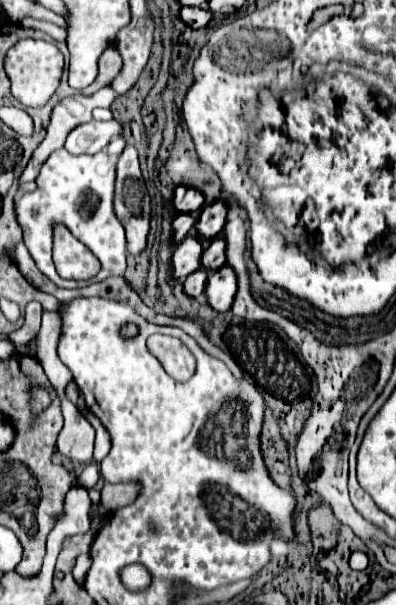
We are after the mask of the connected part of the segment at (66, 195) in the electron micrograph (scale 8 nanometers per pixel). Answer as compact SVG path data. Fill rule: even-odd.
M64 148L54 152L42 166L36 182L38 190L30 194L22 194L16 200L18 222L24 232L24 244L38 266L38 270L48 276L60 288L84 288L94 282L102 282L108 276L122 276L126 270L126 236L120 220L114 214L112 198L114 198L114 178L116 178L116 162L106 154L98 152L92 156L72 156ZM88 202L90 208L86 208ZM48 220L64 220L70 232L82 240L82 244L100 260L100 272L86 280L64 280L58 276L52 256L48 252Z

